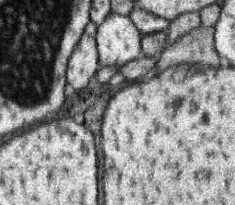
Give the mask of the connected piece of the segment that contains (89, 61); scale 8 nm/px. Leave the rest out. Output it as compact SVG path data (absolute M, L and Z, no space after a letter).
M93 22L87 25L68 61L66 84L75 88L76 91L85 90L91 77L95 76L101 68L95 39L97 27Z

